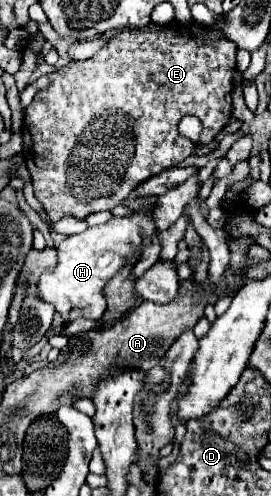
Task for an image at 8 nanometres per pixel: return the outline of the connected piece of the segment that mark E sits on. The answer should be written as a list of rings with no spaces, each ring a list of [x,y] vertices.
[[[173,21],[171,27],[165,27],[161,33],[141,33],[141,31],[135,31],[135,29],[125,29],[115,39],[111,39],[91,59],[73,61],[67,67],[51,73],[51,85],[47,89],[37,91],[35,99],[31,101],[31,105],[25,111],[25,121],[23,121],[23,157],[25,157],[25,163],[27,163],[31,179],[33,179],[35,197],[41,201],[43,209],[47,211],[49,221],[57,223],[65,215],[85,219],[89,213],[109,211],[115,205],[119,205],[143,181],[147,181],[149,177],[153,177],[153,175],[157,175],[157,173],[161,173],[161,171],[165,171],[173,165],[179,165],[185,157],[193,155],[195,153],[195,143],[181,137],[179,131],[177,131],[177,123],[183,115],[195,115],[195,117],[201,119],[203,131],[201,131],[201,137],[199,137],[199,145],[207,145],[207,141],[213,141],[215,135],[231,119],[231,111],[233,111],[231,89],[233,89],[233,73],[235,73],[235,53],[237,53],[237,45],[223,39],[219,33],[211,33],[209,29],[205,29],[199,23],[181,25],[181,23]]]

